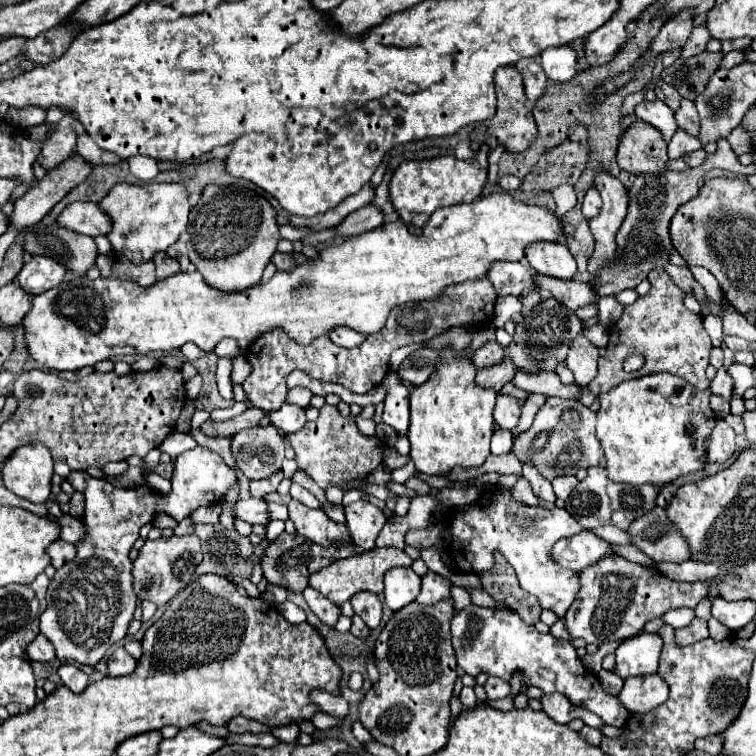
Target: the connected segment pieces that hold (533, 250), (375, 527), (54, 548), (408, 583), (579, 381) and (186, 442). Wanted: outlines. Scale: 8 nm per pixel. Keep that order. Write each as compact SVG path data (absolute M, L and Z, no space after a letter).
M536 241L536 245L528 245L526 263L538 273L558 279L572 279L576 275L574 257L568 247L558 241Z
M356 501L344 507L344 513L346 513L346 527L352 535L352 541L366 551L374 549L374 541L378 533L388 523L388 517L382 513L382 509L366 501Z
M56 539L56 541L52 541L52 543L48 545L46 553L50 555L52 565L54 565L56 569L60 569L66 561L70 561L70 559L76 557L76 547L74 547L72 543L66 543L64 539Z
M396 567L384 575L384 599L392 611L412 603L420 593L420 577L412 567Z
M584 329L580 335L572 341L566 365L576 377L576 385L588 385L596 377L596 367L598 367L598 347L592 345L588 337L584 337Z
M174 431L174 433L170 433L170 437L166 437L164 445L160 445L160 451L168 453L172 459L176 459L180 453L184 453L184 451L188 451L192 447L196 447L196 441L194 441L194 437L190 433Z

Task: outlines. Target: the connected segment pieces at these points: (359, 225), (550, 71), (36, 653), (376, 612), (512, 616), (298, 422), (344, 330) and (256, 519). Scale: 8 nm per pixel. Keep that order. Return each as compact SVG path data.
M366 205L360 211L350 213L338 227L338 235L340 237L352 237L352 235L360 235L366 233L378 225L384 223L384 213L376 207L376 205Z
M570 45L550 47L540 55L540 65L550 81L570 81L576 71L576 51Z
M40 633L30 645L28 645L28 657L32 661L52 661L56 659L54 655L54 645Z
M356 593L352 599L350 599L352 607L354 607L354 613L362 617L362 621L370 627L370 629L376 629L380 625L380 619L382 619L382 603L380 603L380 597L378 595L372 595L372 593Z
M470 605L452 617L452 645L458 665L472 677L484 671L510 681L514 671L522 671L524 685L534 685L544 693L564 693L574 705L596 713L606 725L622 727L628 719L628 711L620 705L618 697L604 693L598 677L590 675L568 641L560 641L550 633L538 633L536 627L526 625L516 613Z
M282 405L278 411L270 413L270 423L284 433L296 433L306 423L306 411L298 405Z
M338 327L336 331L332 331L332 341L340 347L356 347L360 345L360 341L364 341L366 333L356 333L356 329L348 329L348 327Z
M240 499L234 507L234 515L238 515L240 519L248 521L248 523L262 523L268 525L270 521L270 513L268 513L268 501L266 499Z

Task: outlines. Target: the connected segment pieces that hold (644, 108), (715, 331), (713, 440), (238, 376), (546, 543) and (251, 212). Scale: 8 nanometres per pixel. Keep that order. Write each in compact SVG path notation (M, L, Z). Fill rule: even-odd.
M660 99L656 101L642 101L636 105L634 109L636 119L642 119L644 123L656 127L662 135L664 141L668 143L672 139L672 135L676 133L676 121L674 121L674 111Z
M708 315L708 317L704 317L704 329L708 331L708 335L712 337L712 339L722 339L722 321L720 321L720 317L712 317L712 315Z
M718 419L716 427L712 429L712 433L708 437L708 461L722 463L722 461L730 459L736 451L734 437L736 437L736 433L732 431L732 427L728 427L724 419Z
M244 355L232 359L232 383L238 383L240 385L248 377L248 373L250 373L250 365L244 359Z
M494 485L490 489L490 503L488 505L482 505L482 503L470 503L470 505L464 505L464 507L454 507L450 509L448 513L448 529L450 529L450 543L448 543L448 551L450 551L450 557L452 557L452 567L456 567L456 571L462 571L462 573L484 573L484 571L490 571L494 567L494 549L500 549L504 553L504 557L510 561L510 565L516 569L516 575L520 579L520 587L532 595L538 597L542 609L550 609L554 611L560 619L564 617L564 613L570 609L572 601L576 599L576 593L580 591L580 577L578 573L570 571L570 569L564 569L560 565L556 565L556 561L552 561L550 557L550 551L552 551L552 545L562 539L562 537L572 537L576 533L582 531L580 523L566 511L566 509L546 509L546 507L530 507L530 505L524 505L524 503L518 503L514 497L512 497L512 491L508 487L502 487L502 485Z
M208 185L204 187L200 201L190 211L190 223L188 223L188 255L190 261L196 265L196 269L202 273L204 281L216 289L222 291L242 291L256 283L260 283L262 271L268 265L270 257L276 251L276 243L280 241L278 223L276 223L276 209L268 203L266 197L262 197L258 191L246 189L246 187L220 187L220 185Z

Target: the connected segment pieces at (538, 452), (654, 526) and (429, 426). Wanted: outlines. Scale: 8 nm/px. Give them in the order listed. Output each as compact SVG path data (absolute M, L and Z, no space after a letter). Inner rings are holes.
M548 397L536 413L532 427L516 437L512 449L522 463L524 459L532 461L538 467L538 471L544 477L548 477L548 481L552 481L558 475L576 475L578 469L598 465L604 457L602 447L594 435L594 425L596 413L584 407L580 401Z
M654 507L636 519L628 533L634 537L634 545L656 563L684 563L692 559L688 541L684 541L680 529L668 521L668 513L662 507Z
M442 347L440 351L440 361L436 363L436 369L424 381L420 387L416 387L410 393L410 429L408 429L408 439L410 439L410 457L420 473L428 475L446 475L454 465L462 467L478 467L486 461L490 455L490 437L492 437L492 411L496 403L496 391L494 389L484 389L476 385L474 377L478 373L474 361L466 351L456 351L454 347Z

